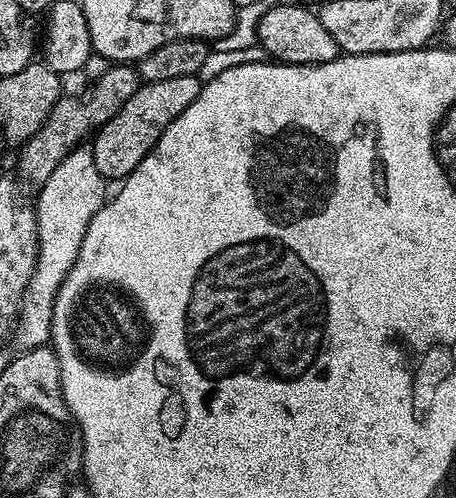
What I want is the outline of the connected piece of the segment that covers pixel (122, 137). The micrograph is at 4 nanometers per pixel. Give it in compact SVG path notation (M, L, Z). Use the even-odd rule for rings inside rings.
M193 75L157 83L143 82L139 90L133 92L129 100L125 100L117 116L98 127L94 135L95 143L90 143L89 149L97 160L97 170L101 172L101 176L108 180L127 179L133 168L137 168L137 164L141 164L141 160L145 160L148 152L155 147L157 140L161 140L161 132L165 132L165 128L169 128L169 124L173 124L173 120L177 120L177 116L181 116L181 112L185 112L185 108L189 108L189 104L197 100L203 85Z

